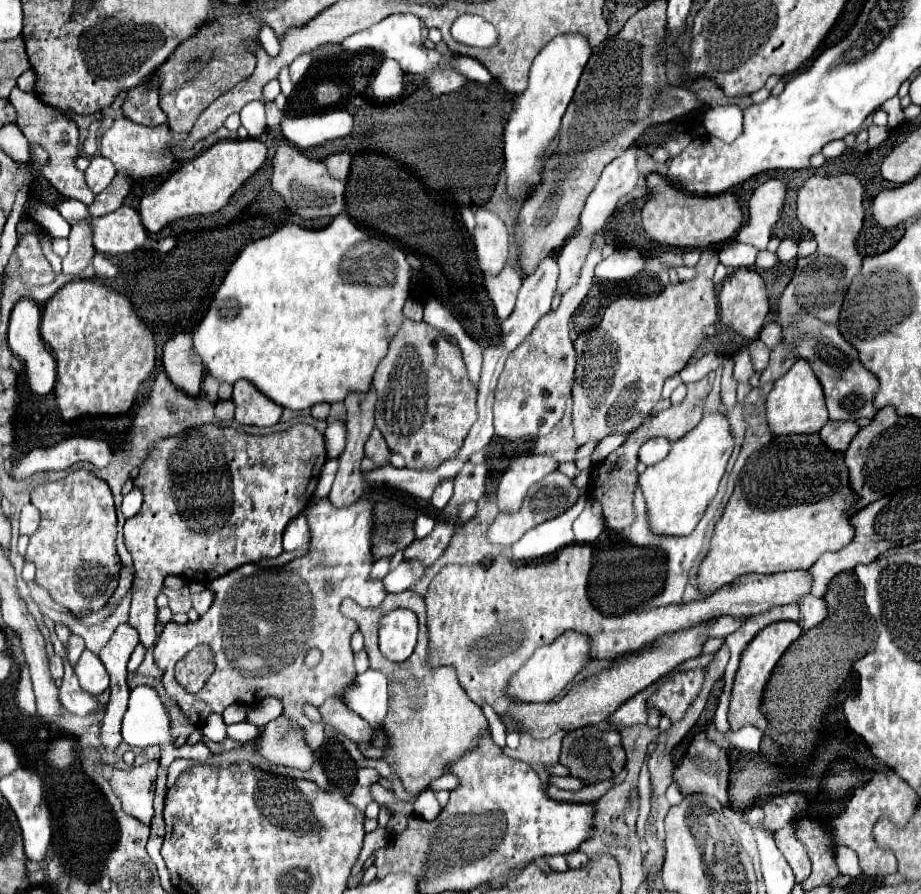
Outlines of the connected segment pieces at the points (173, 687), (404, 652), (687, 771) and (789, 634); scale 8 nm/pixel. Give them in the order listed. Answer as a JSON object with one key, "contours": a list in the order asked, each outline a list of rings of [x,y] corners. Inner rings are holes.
{"contours":[[[[362,496],[354,504],[342,506],[342,508],[334,506],[328,498],[312,498],[306,510],[306,520],[308,520],[314,542],[306,556],[296,558],[282,568],[262,568],[258,564],[240,566],[212,580],[206,586],[208,590],[216,592],[216,600],[204,616],[200,616],[196,622],[190,622],[190,624],[164,626],[164,630],[160,632],[158,644],[154,644],[154,662],[158,668],[162,668],[164,696],[168,700],[174,700],[182,710],[182,714],[194,726],[202,726],[212,712],[222,714],[234,702],[252,704],[252,698],[260,700],[264,696],[278,696],[286,702],[292,702],[294,696],[300,696],[302,702],[310,702],[314,706],[320,706],[326,698],[340,698],[346,704],[344,700],[346,690],[356,680],[354,652],[350,648],[350,638],[358,630],[358,624],[352,618],[342,616],[340,602],[344,598],[352,598],[360,606],[380,606],[386,598],[384,582],[370,578],[372,564],[376,562],[372,556],[374,510],[376,510],[376,500],[372,498],[368,500],[368,496]],[[326,580],[334,582],[332,594],[326,594],[322,590],[322,584]],[[204,644],[210,646],[214,654],[214,672],[210,674],[210,678],[206,680],[200,692],[188,694],[174,680],[174,666],[192,648],[204,646]],[[310,648],[318,648],[322,652],[322,662],[314,670],[306,672],[306,668],[302,666],[302,660]]],[[[396,608],[380,616],[378,622],[380,650],[392,662],[404,662],[418,638],[418,618],[408,608]]],[[[700,732],[688,746],[686,750],[686,756],[674,766],[672,770],[672,780],[678,784],[680,788],[680,794],[692,794],[692,792],[706,792],[710,796],[716,796],[722,806],[730,808],[728,804],[728,794],[726,794],[726,788],[728,788],[728,756],[722,748],[718,748],[714,742],[710,742],[706,738],[704,732]]],[[[780,620],[774,622],[770,626],[766,626],[764,630],[760,630],[752,642],[742,650],[740,654],[740,666],[738,672],[734,676],[734,686],[732,686],[732,696],[730,696],[730,710],[728,710],[728,722],[732,726],[732,730],[738,730],[746,724],[756,726],[758,730],[766,730],[766,718],[760,712],[760,698],[762,698],[762,690],[770,678],[772,668],[776,666],[778,658],[782,656],[782,652],[802,634],[802,628],[796,622],[790,620]]]]}

